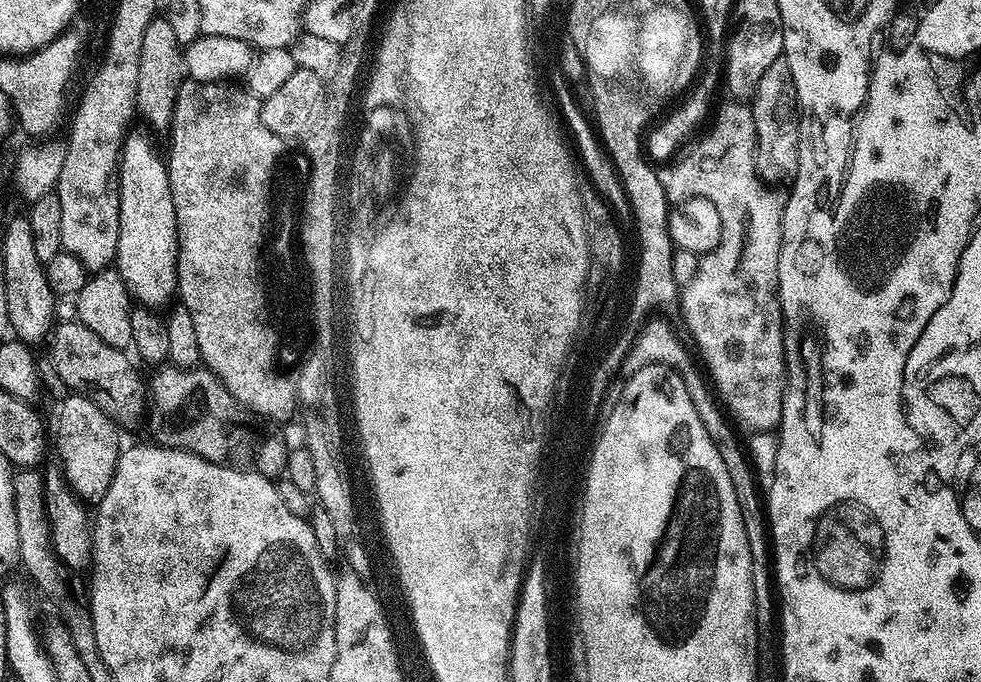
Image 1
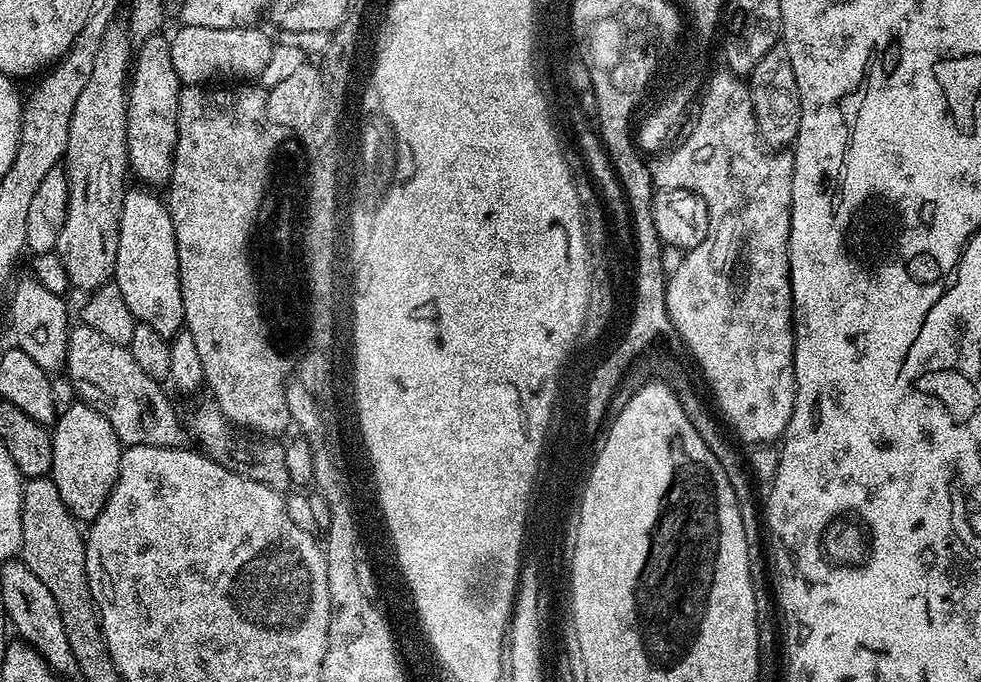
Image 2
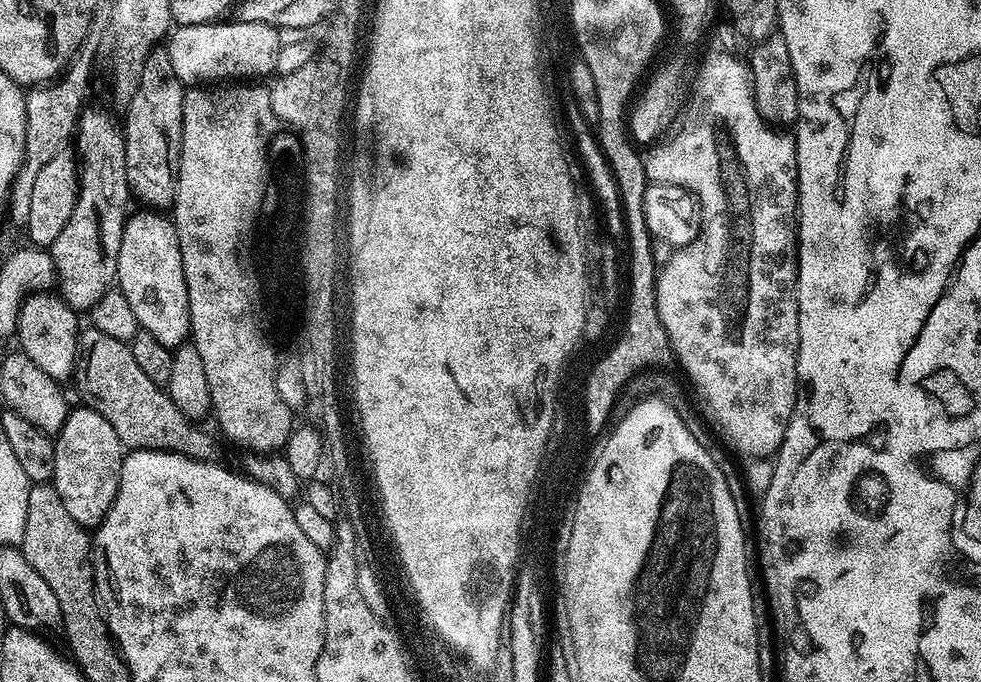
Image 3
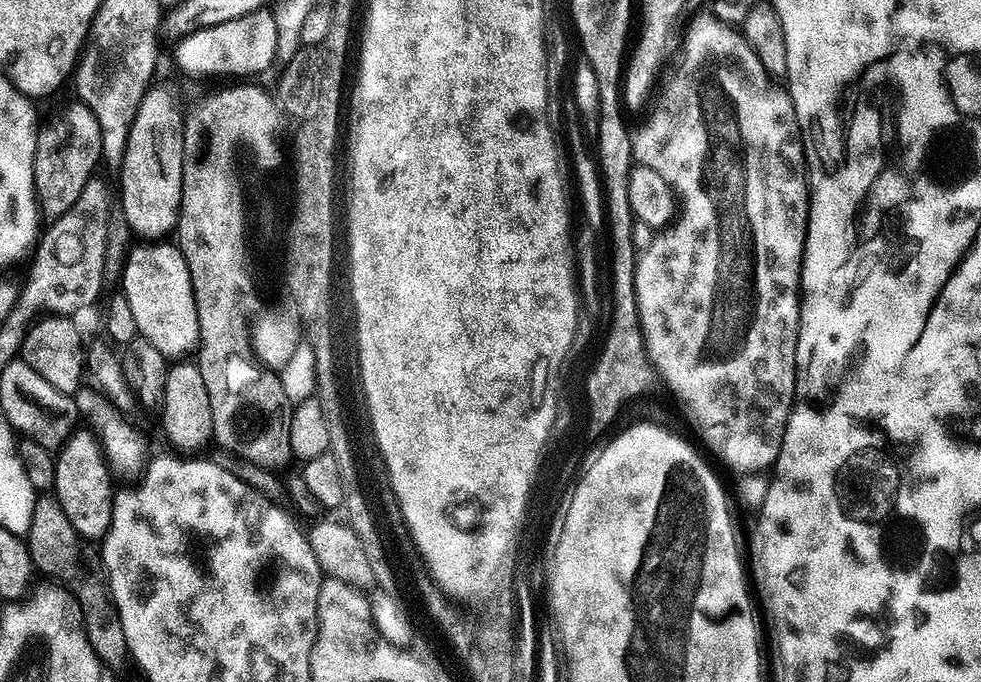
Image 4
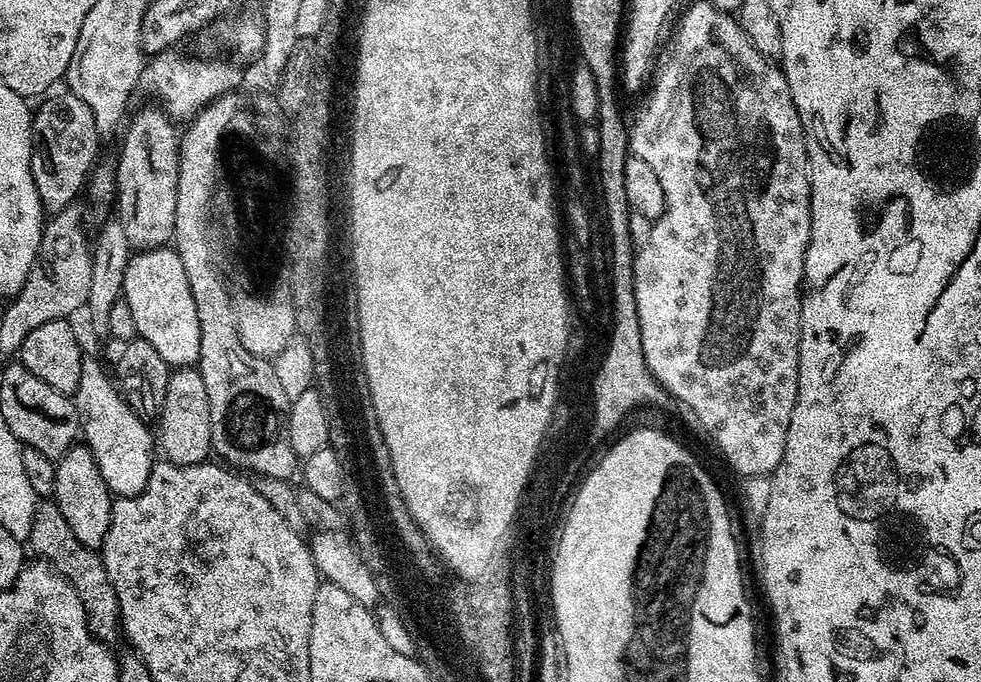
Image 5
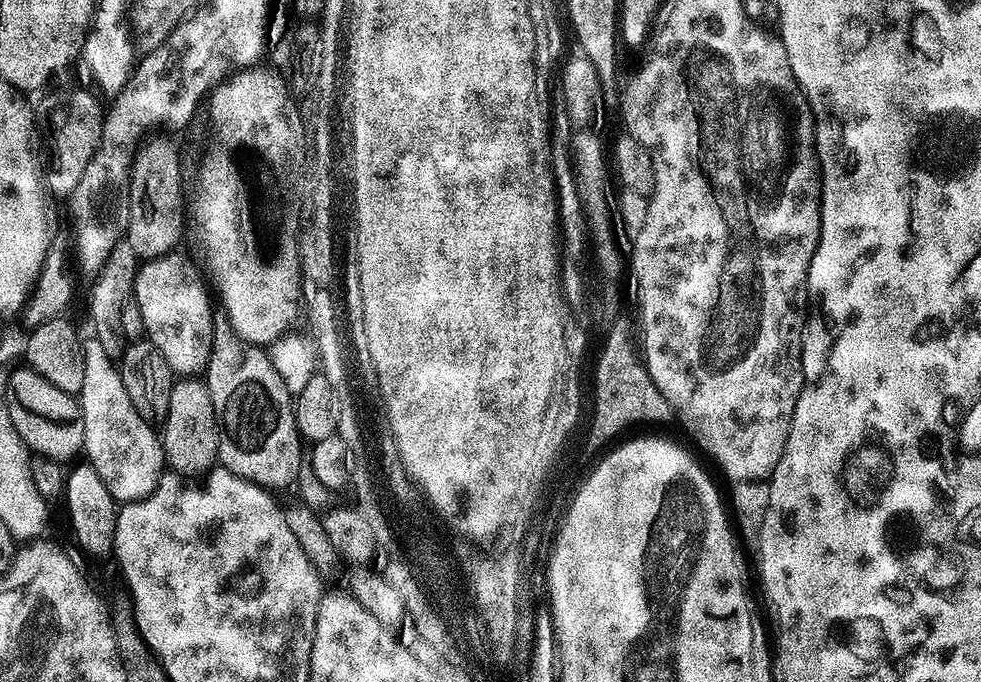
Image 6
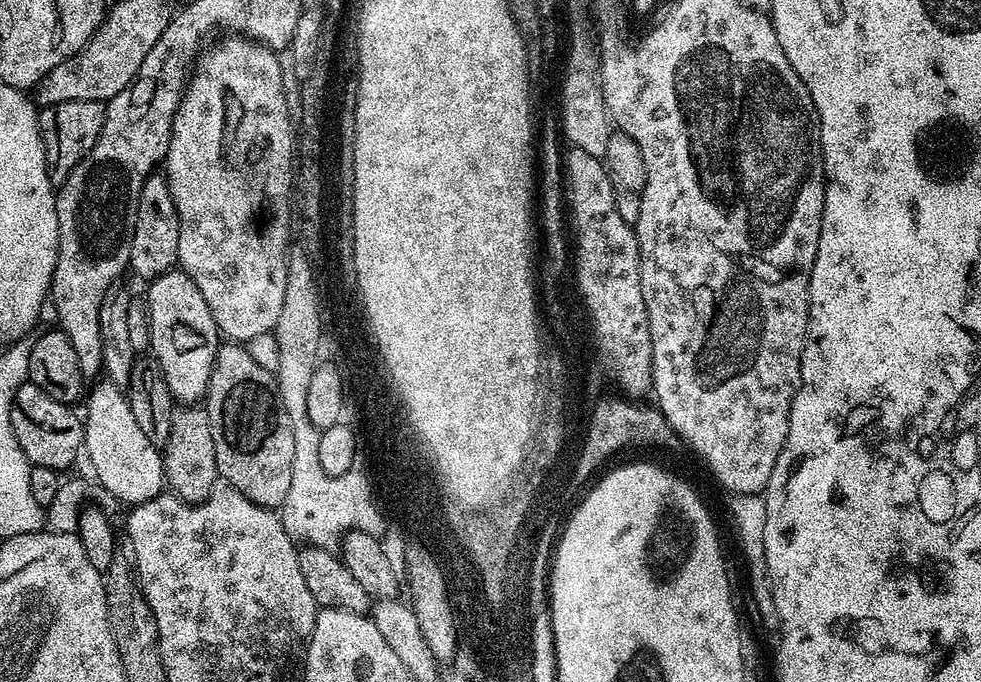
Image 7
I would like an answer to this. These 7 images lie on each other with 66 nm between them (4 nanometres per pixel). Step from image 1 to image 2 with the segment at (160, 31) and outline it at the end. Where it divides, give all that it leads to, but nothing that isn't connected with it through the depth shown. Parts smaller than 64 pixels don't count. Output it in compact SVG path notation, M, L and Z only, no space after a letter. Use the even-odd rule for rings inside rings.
M148 37L135 53L129 83L127 108L127 150L131 173L152 188L171 181L177 144L178 102L182 83L172 63L169 37Z

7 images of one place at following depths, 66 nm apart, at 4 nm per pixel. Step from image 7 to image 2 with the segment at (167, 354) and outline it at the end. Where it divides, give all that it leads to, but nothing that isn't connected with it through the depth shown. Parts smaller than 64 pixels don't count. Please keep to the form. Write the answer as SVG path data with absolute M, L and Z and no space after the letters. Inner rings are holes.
M129 187L124 193L114 282L118 290L122 290L126 306L130 306L139 323L154 326L158 334L172 338L185 327L172 213L168 211L167 203L155 196L155 191L137 187Z

